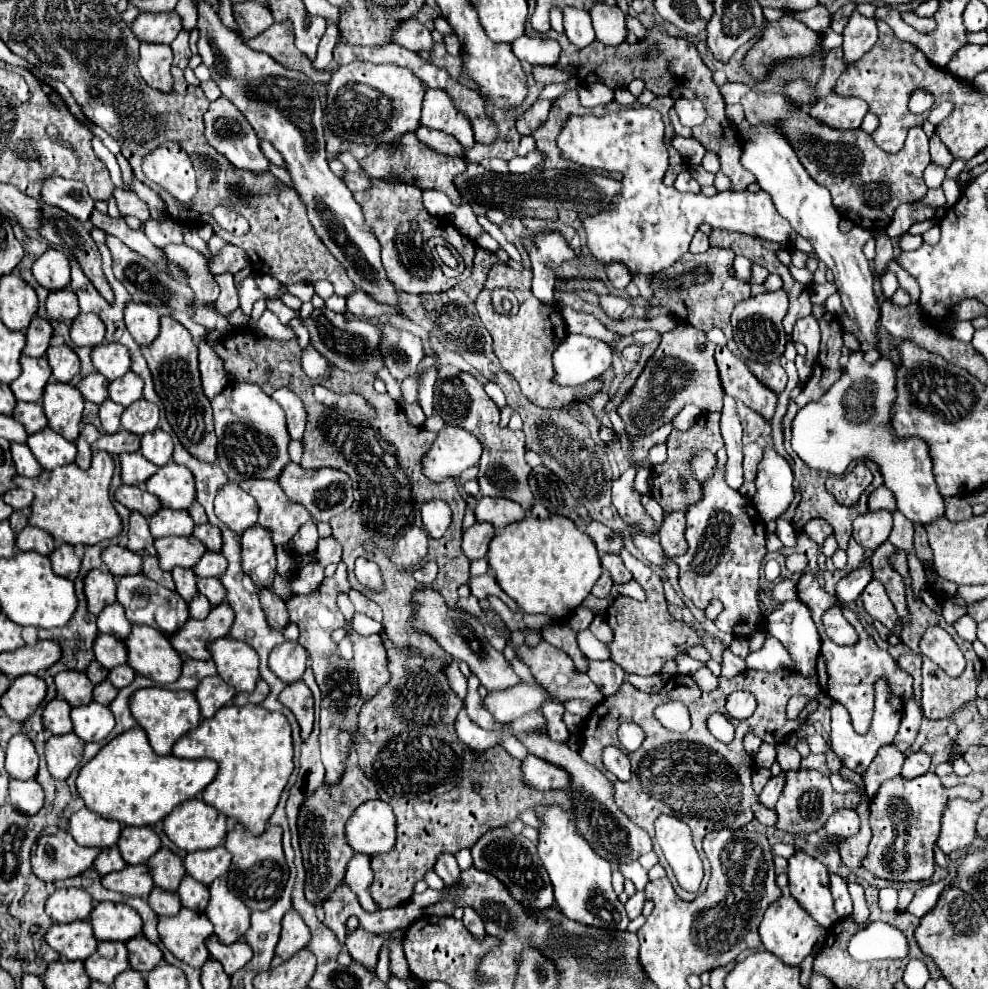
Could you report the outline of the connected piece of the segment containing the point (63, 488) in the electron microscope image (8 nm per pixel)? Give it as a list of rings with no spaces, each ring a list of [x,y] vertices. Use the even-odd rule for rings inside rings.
[[[99,451],[93,455],[91,467],[87,471],[79,469],[77,463],[69,463],[69,465],[57,467],[55,471],[43,471],[35,479],[17,475],[15,485],[29,489],[35,495],[31,503],[29,525],[45,529],[49,535],[53,535],[55,541],[69,543],[69,545],[77,545],[77,543],[95,545],[95,543],[117,537],[123,525],[109,497],[113,471],[115,471],[115,463],[111,455],[107,455],[105,451]]]

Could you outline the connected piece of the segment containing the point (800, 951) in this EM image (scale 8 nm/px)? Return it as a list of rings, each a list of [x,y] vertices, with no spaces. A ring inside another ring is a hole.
[[[781,895],[769,909],[765,911],[765,917],[759,925],[759,935],[767,951],[777,955],[787,965],[801,965],[801,961],[813,951],[817,941],[825,935],[825,927],[821,927],[815,919],[809,917],[809,913],[793,899],[793,895]]]

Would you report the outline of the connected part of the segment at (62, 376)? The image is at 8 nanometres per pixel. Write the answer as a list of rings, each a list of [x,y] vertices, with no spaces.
[[[51,345],[47,349],[47,361],[53,369],[55,381],[67,381],[69,383],[81,371],[81,361],[69,345],[59,345],[59,347]]]

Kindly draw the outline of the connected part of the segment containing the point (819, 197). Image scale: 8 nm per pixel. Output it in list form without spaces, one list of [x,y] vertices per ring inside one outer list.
[[[771,125],[751,127],[743,143],[741,161],[745,169],[757,177],[761,189],[773,197],[779,215],[785,217],[791,223],[791,227],[813,245],[817,257],[833,271],[837,291],[841,295],[841,303],[845,309],[845,317],[841,325],[845,331],[851,331],[859,337],[861,349],[865,351],[865,359],[877,361],[881,355],[879,349],[875,347],[879,303],[873,293],[873,271],[869,267],[867,257],[863,255],[863,245],[873,237],[873,233],[857,225],[849,233],[839,231],[841,215],[833,207],[829,191],[809,177],[809,173],[801,167],[795,151],[789,147],[787,139],[779,135],[777,127]]]

